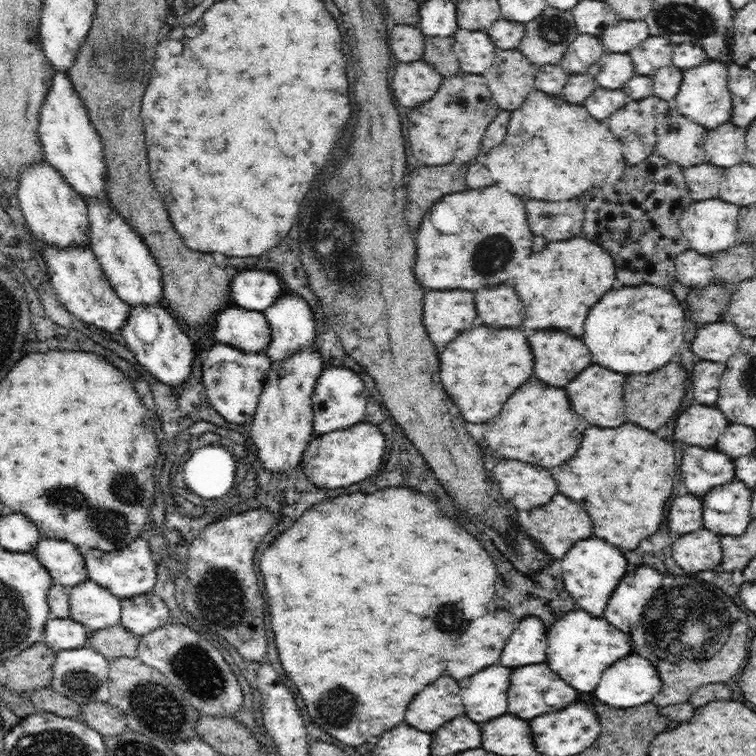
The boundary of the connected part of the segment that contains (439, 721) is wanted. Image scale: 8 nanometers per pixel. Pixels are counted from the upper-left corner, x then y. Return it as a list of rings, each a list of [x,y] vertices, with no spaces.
[[[440,676],[434,684],[428,684],[420,694],[416,694],[416,698],[412,698],[406,722],[424,732],[440,728],[454,716],[464,714],[464,704],[458,692],[458,682],[452,676]]]

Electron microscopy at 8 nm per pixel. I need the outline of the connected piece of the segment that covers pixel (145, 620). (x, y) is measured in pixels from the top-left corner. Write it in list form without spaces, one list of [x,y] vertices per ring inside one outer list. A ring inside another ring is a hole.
[[[153,592],[120,599],[120,606],[121,625],[136,636],[144,636],[170,621],[166,603]]]

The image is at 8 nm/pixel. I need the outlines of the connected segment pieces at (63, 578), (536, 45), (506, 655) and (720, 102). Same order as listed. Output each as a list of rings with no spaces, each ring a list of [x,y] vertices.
[[[42,537],[34,553],[54,583],[73,587],[89,579],[83,552],[71,542]]]
[[[548,6],[540,16],[524,23],[524,36],[518,48],[530,62],[538,67],[545,64],[561,64],[567,48],[578,35],[575,18],[570,10],[560,10]]]
[[[526,616],[518,628],[512,632],[510,640],[502,650],[502,666],[518,668],[524,664],[544,662],[547,632],[538,616]]]
[[[708,60],[698,66],[684,69],[680,90],[672,103],[679,113],[690,117],[692,121],[708,130],[730,121],[734,107],[730,89],[726,87],[727,65],[722,61]]]

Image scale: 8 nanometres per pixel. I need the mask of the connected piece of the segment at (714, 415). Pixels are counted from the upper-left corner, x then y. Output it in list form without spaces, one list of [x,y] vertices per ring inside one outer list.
[[[690,406],[676,420],[676,438],[690,446],[710,449],[728,426],[726,416],[712,406]]]

